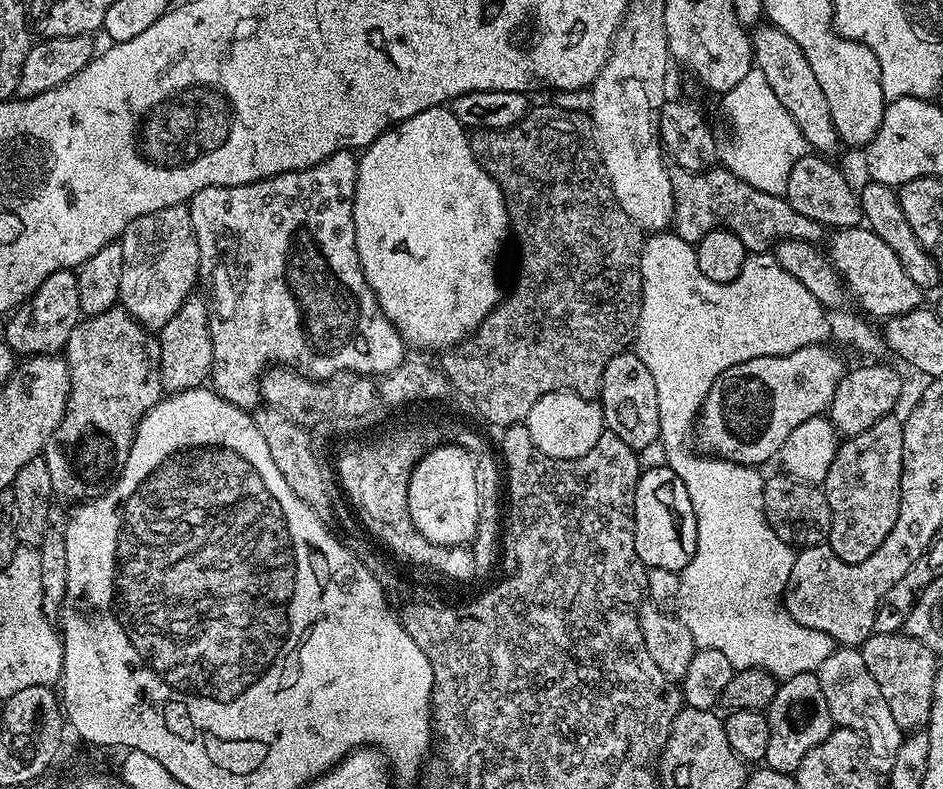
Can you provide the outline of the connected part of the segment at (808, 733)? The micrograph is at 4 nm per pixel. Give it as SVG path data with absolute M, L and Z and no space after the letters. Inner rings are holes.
M815 672L794 674L777 687L774 702L766 709L770 726L770 743L766 746L763 763L775 772L795 773L796 767L814 746L832 733L834 727L826 694L822 694L820 677Z

